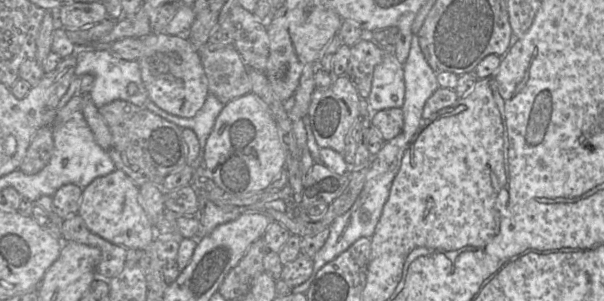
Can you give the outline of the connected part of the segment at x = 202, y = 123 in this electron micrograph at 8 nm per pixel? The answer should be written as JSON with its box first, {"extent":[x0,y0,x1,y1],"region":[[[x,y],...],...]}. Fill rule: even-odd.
{"extent":[143,93,224,157],"region":[[[209,93],[202,108],[192,118],[183,118],[172,115],[159,108],[149,98],[143,103],[143,107],[155,113],[156,115],[178,125],[182,129],[192,129],[198,138],[203,157],[203,148],[205,146],[206,140],[212,131],[216,118],[222,111],[224,104],[220,102],[214,94]]]}

